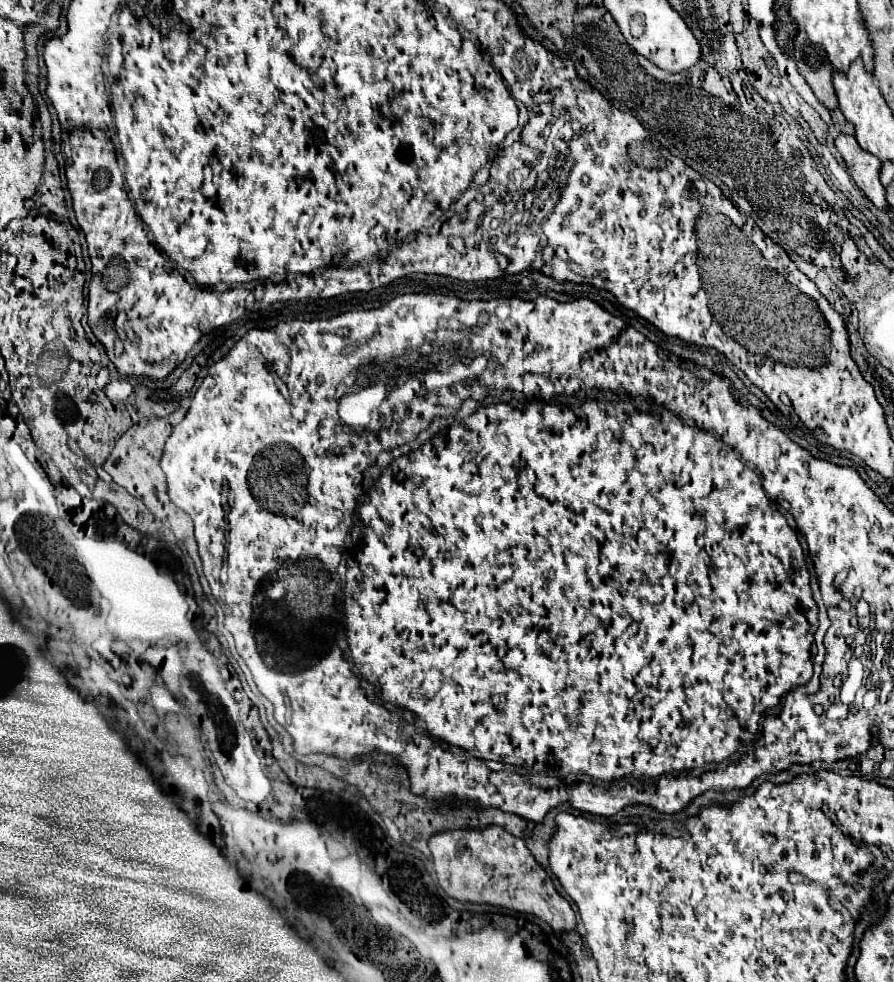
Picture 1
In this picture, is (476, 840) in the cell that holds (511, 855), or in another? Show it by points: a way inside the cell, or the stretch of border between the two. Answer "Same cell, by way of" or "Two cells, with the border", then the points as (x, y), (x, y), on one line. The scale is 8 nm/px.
Same cell, by way of (491, 859)

